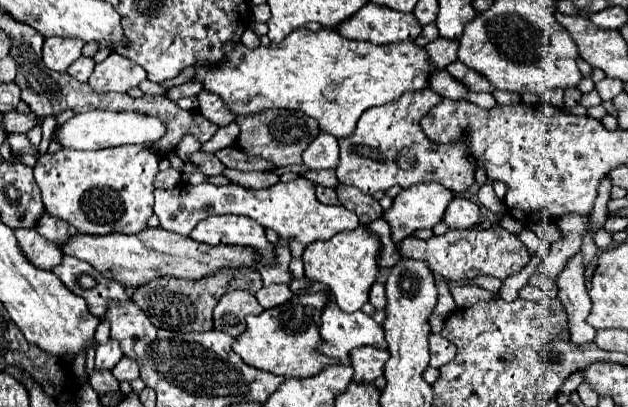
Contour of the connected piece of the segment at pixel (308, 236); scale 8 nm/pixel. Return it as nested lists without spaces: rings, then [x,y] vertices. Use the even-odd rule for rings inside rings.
[[[297,178],[291,182],[277,182],[275,186],[263,190],[243,188],[239,184],[227,186],[213,186],[213,184],[199,184],[193,186],[189,182],[179,182],[175,188],[169,190],[155,190],[155,204],[153,212],[159,216],[161,228],[169,232],[177,232],[189,236],[191,230],[207,216],[215,214],[241,214],[257,220],[261,226],[275,230],[283,240],[297,238],[301,244],[311,244],[315,240],[329,240],[337,232],[353,230],[359,226],[355,212],[349,212],[341,204],[327,206],[317,202],[313,194],[313,182],[305,178]]]

